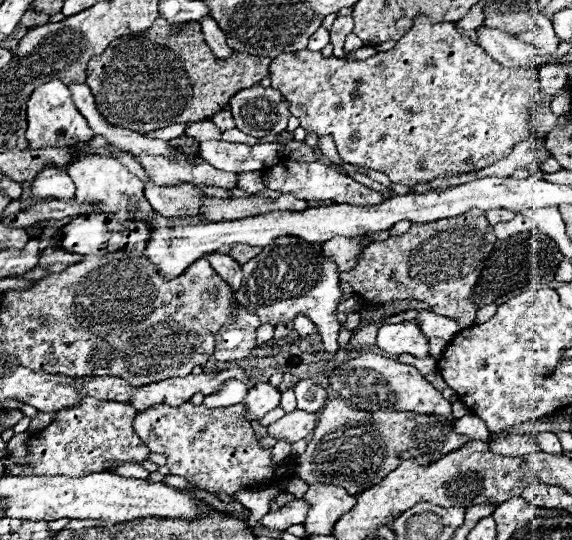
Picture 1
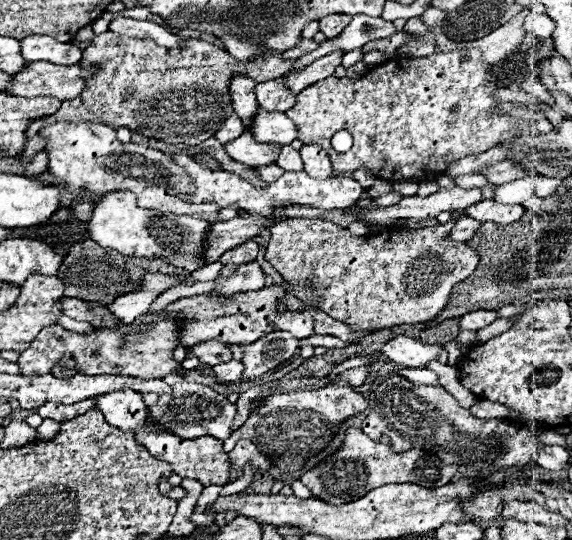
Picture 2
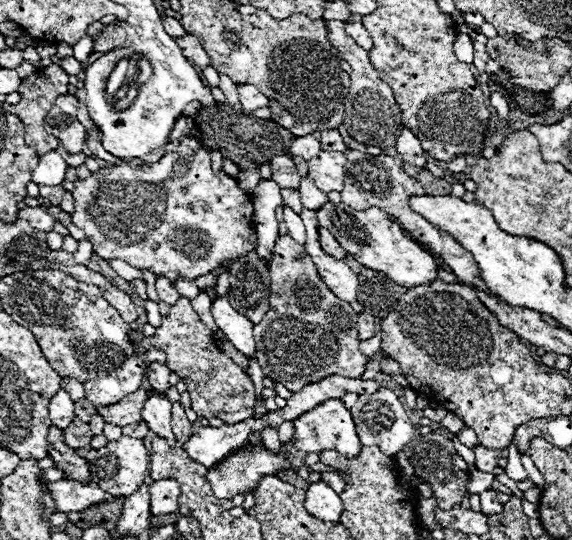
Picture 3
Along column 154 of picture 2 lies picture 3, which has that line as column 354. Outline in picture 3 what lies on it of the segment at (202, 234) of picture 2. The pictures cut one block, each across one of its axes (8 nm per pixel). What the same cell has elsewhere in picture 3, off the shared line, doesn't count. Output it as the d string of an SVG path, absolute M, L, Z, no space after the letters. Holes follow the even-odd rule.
M324 204L318 212L318 226L326 228L334 238L346 248L348 254L352 254L362 266L372 268L376 272L384 272L388 278L392 278L396 284L402 284L404 288L424 286L432 284L438 274L438 264L430 256L430 252L422 250L394 220L386 218L378 208L370 208L366 212L356 212L346 204Z

